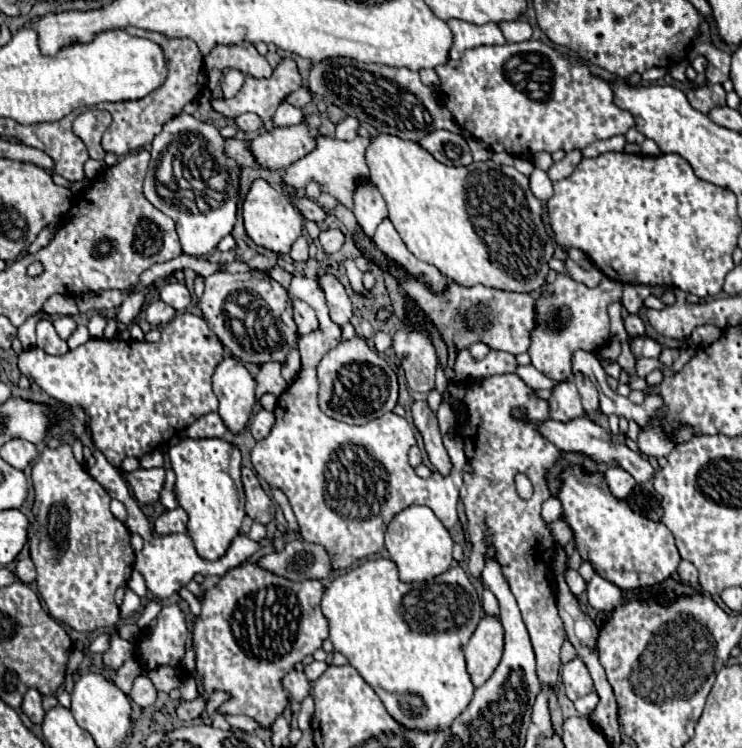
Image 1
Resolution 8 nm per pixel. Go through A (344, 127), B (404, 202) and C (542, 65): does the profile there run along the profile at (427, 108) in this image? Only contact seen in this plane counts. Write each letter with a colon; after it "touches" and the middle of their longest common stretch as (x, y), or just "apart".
A: touches (354, 117)
B: touches (399, 137)
C: touches (448, 110)

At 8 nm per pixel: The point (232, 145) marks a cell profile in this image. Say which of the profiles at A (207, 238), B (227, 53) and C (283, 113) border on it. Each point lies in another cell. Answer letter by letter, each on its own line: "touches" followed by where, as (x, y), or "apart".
A: touches (230, 156)
B: apart
C: apart

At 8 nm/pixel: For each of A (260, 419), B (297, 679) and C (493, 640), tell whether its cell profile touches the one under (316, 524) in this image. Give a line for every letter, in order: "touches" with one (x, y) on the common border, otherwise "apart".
A: touches (270, 429)
B: apart
C: apart

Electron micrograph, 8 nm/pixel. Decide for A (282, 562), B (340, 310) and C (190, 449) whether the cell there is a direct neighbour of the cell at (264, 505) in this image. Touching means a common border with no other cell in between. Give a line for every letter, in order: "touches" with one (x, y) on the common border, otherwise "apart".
A: apart
B: apart
C: touches (244, 491)

